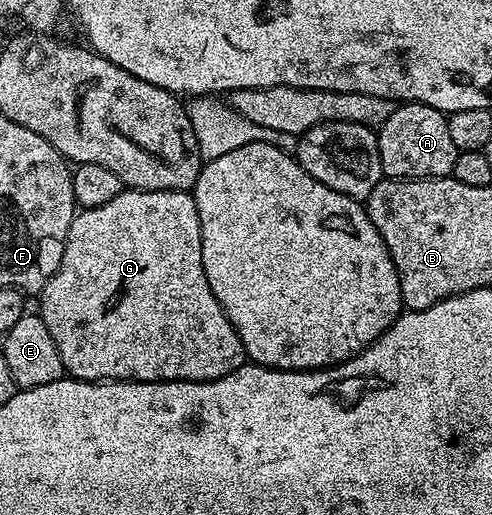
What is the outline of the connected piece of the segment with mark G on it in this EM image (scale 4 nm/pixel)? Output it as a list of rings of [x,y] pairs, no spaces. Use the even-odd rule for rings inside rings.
[[[125,190],[118,194],[118,198],[106,202],[106,206],[77,211],[64,243],[62,262],[58,266],[58,270],[46,282],[46,286],[39,292],[38,300],[40,300],[38,315],[46,322],[46,330],[50,330],[50,334],[54,334],[54,346],[58,346],[58,354],[62,354],[64,371],[73,380],[90,380],[93,382],[217,380],[234,370],[238,370],[246,362],[242,338],[238,338],[238,330],[234,330],[230,318],[226,318],[222,306],[218,306],[218,298],[214,298],[214,290],[210,290],[210,282],[206,282],[206,270],[202,266],[200,215],[198,214],[196,199],[192,197],[191,191],[142,192]]]

